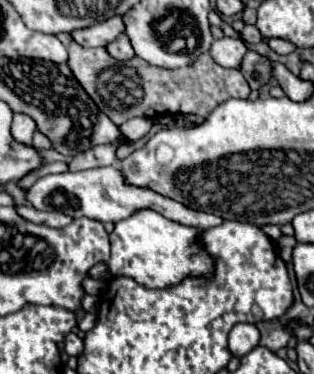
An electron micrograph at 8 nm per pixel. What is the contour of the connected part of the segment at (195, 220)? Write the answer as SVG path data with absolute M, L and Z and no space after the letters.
M100 167L100 169L88 169L88 171L66 171L58 175L46 175L38 179L28 191L26 191L26 201L40 211L58 211L68 217L88 217L96 221L112 221L116 223L118 219L126 219L130 211L136 211L138 207L150 207L152 211L158 211L166 219L172 219L176 223L196 227L196 229L212 229L222 225L224 221L212 213L204 211L194 211L184 207L182 203L174 203L172 199L166 199L162 195L154 195L154 191L146 191L140 187L130 187L124 183L122 173L116 167Z

